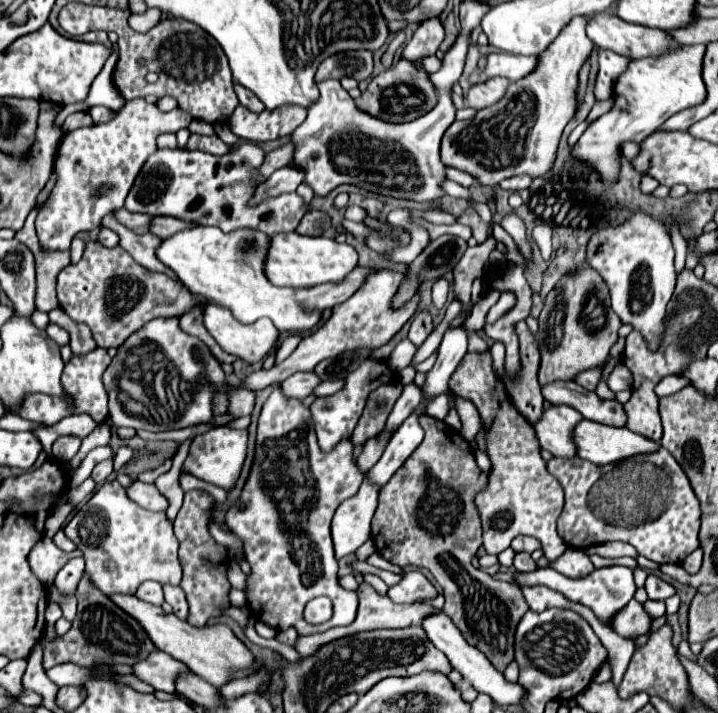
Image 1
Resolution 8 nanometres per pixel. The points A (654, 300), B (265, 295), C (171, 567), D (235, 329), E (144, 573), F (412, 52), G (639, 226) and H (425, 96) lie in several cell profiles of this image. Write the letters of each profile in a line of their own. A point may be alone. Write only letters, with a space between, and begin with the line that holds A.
A G
B
C E
D
F
H

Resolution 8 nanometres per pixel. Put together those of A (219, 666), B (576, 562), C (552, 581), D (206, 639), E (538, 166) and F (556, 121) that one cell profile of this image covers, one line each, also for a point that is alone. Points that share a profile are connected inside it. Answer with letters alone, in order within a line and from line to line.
A D
B
C
E F

